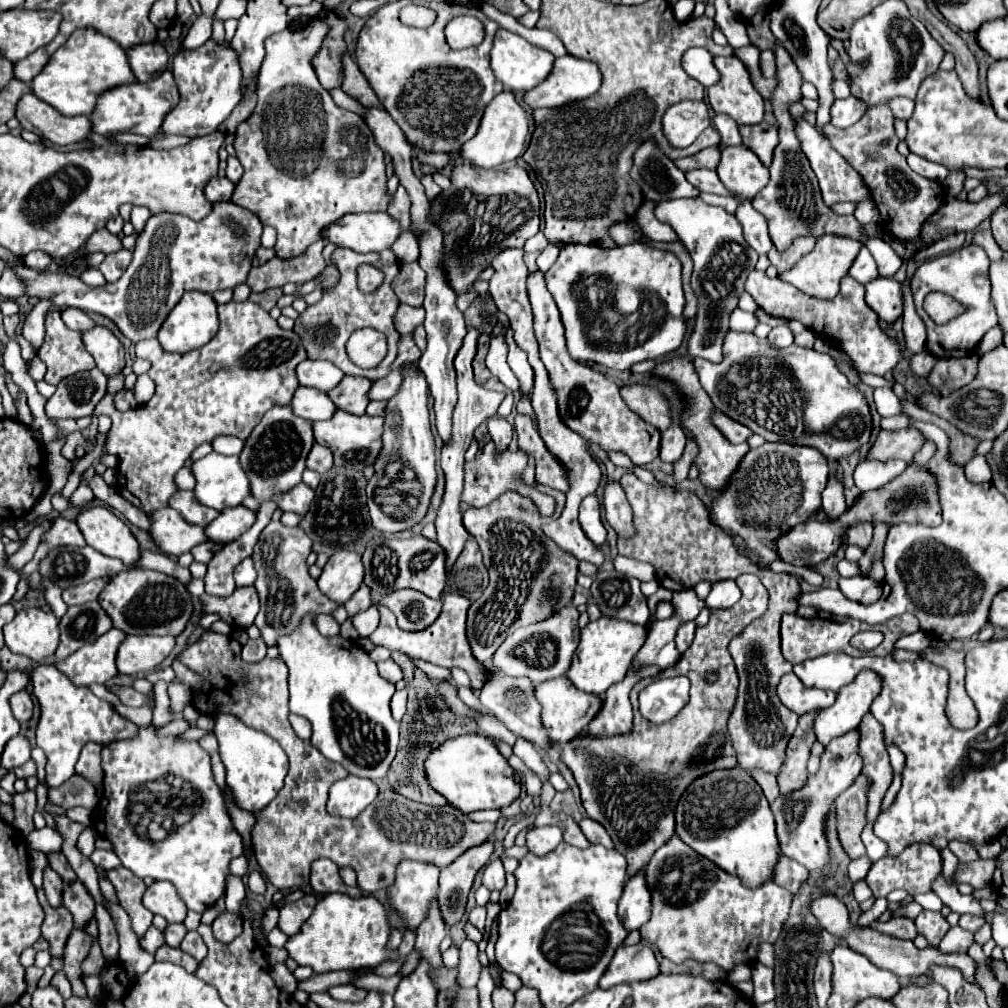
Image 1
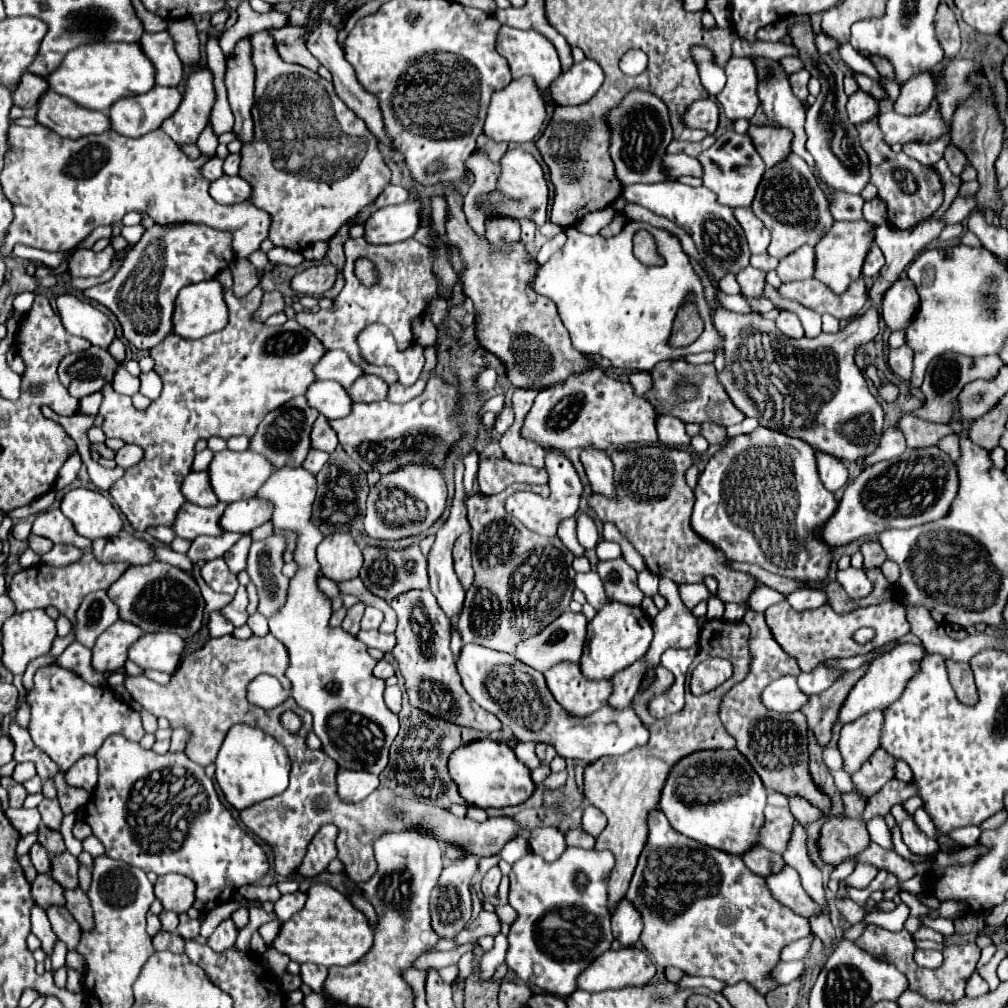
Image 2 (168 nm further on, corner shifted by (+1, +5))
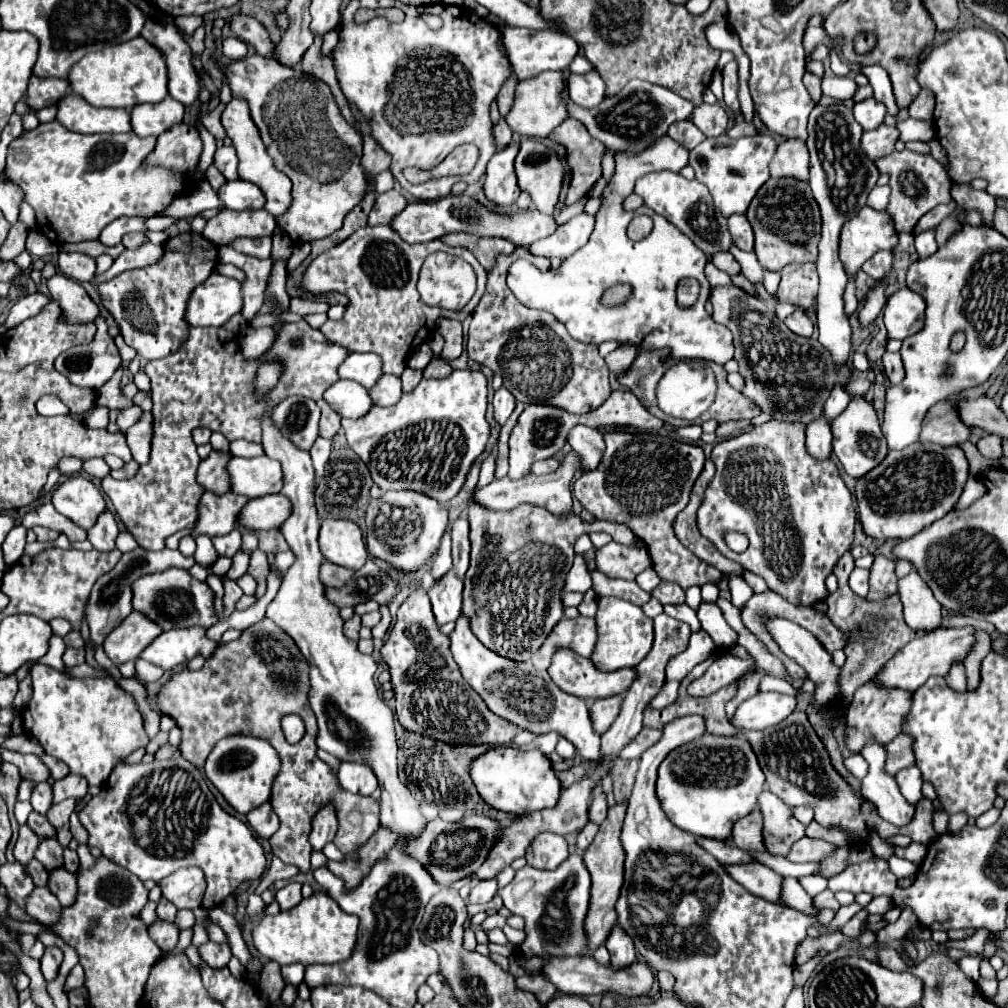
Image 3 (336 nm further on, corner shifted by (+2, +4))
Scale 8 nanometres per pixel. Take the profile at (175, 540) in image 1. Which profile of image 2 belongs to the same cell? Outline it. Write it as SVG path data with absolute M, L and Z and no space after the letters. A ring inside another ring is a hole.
M186 502L182 512L180 512L180 520L176 520L174 532L180 538L186 538L186 540L194 540L194 538L198 538L202 534L206 534L206 536L220 536L224 532L220 528L220 516L222 516L226 506L228 504L218 502L212 508L204 508L204 506Z

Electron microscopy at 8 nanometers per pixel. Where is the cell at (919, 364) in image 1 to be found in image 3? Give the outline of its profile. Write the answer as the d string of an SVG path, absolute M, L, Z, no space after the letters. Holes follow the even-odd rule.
M883 353L883 371L887 375L887 379L891 381L891 385L899 385L903 381L905 369L903 369L903 361L899 353Z

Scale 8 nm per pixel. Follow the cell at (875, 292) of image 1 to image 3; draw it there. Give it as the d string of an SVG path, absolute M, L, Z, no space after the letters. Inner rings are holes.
M903 287L895 291L883 311L883 321L891 339L905 339L921 327L925 301L911 289Z

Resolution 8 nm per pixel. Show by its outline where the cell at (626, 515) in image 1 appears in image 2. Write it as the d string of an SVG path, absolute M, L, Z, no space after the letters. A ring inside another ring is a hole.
M586 446L580 450L580 462L586 470L586 476L592 484L592 490L614 496L614 480L612 480L612 460L606 450L600 450L596 446Z

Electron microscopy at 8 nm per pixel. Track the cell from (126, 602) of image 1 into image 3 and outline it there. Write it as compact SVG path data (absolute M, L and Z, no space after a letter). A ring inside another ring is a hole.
M171 567L163 573L149 573L139 577L133 587L133 609L159 623L165 631L187 629L187 627L211 627L215 625L217 613L213 609L213 591L207 583L195 579L185 569Z

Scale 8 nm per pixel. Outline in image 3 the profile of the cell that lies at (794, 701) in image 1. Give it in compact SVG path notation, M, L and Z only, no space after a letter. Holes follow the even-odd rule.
M767 691L757 693L751 699L743 701L733 717L733 725L741 729L765 729L771 725L781 723L785 717L789 717L795 711L797 699L793 695Z

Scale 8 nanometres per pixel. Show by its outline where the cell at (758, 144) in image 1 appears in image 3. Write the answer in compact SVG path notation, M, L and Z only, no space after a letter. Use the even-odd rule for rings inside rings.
M787 139L777 145L775 157L771 159L771 175L773 177L795 177L807 181L809 177L809 153L807 145L801 139Z

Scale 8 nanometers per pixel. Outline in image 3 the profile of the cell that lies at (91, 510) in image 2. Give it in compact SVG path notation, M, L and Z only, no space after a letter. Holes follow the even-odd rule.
M81 475L67 479L53 491L53 507L83 529L91 529L107 509L101 491Z

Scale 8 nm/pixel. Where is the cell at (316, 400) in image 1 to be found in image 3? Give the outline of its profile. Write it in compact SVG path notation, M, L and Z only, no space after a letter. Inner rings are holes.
M337 381L323 393L323 399L335 409L335 413L349 419L359 419L371 409L367 389L355 381Z

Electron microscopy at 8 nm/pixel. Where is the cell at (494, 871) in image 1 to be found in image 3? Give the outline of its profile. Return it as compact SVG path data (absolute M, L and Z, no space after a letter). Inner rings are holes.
M487 879L487 881L479 881L477 887L473 887L471 895L469 895L469 903L489 903L493 899L493 895L497 893L497 879Z

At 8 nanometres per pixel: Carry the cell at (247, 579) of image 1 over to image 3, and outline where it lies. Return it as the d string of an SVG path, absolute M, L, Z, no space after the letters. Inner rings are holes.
M233 529L229 535L223 535L223 537L215 537L213 539L213 545L217 549L217 553L221 557L233 557L239 549L241 549L241 531L239 529Z

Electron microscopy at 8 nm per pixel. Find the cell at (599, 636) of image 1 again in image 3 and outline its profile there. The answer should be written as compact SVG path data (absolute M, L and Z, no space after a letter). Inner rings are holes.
M601 597L599 611L597 611L597 643L591 655L591 661L599 671L615 671L623 667L639 665L645 655L651 651L653 643L653 621L643 613L641 607L615 599L615 597Z

